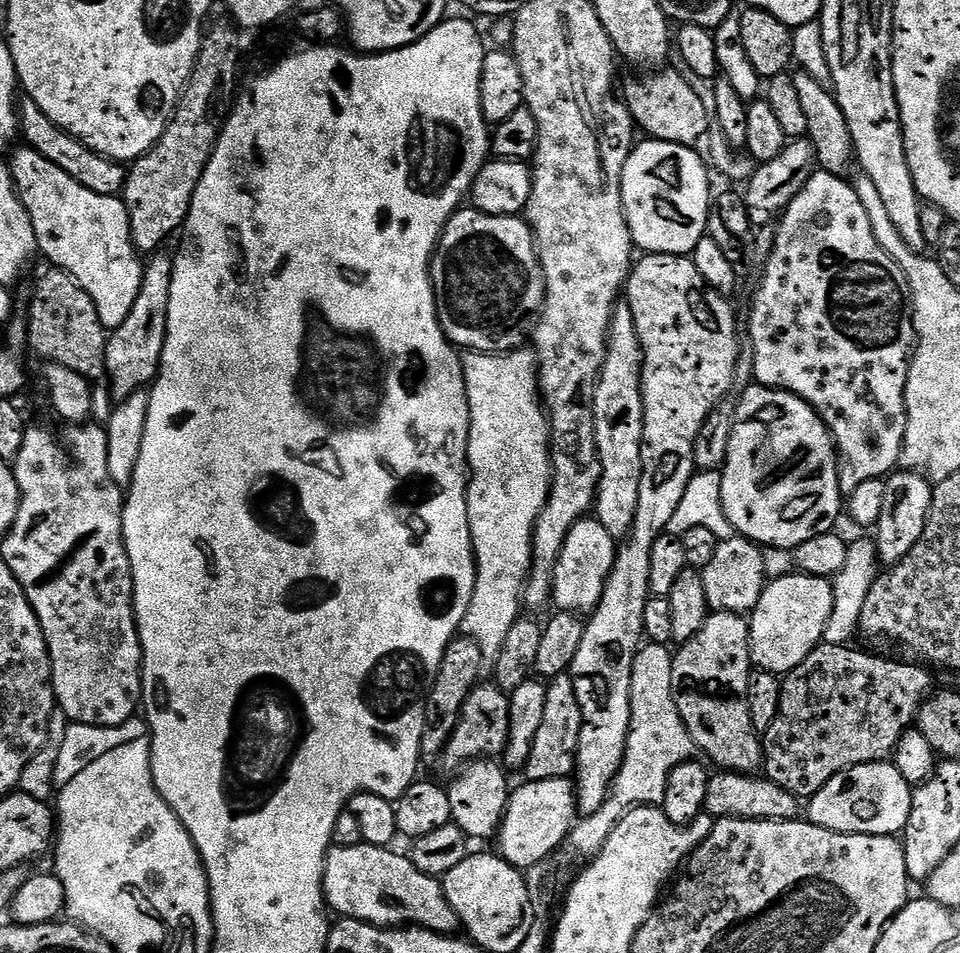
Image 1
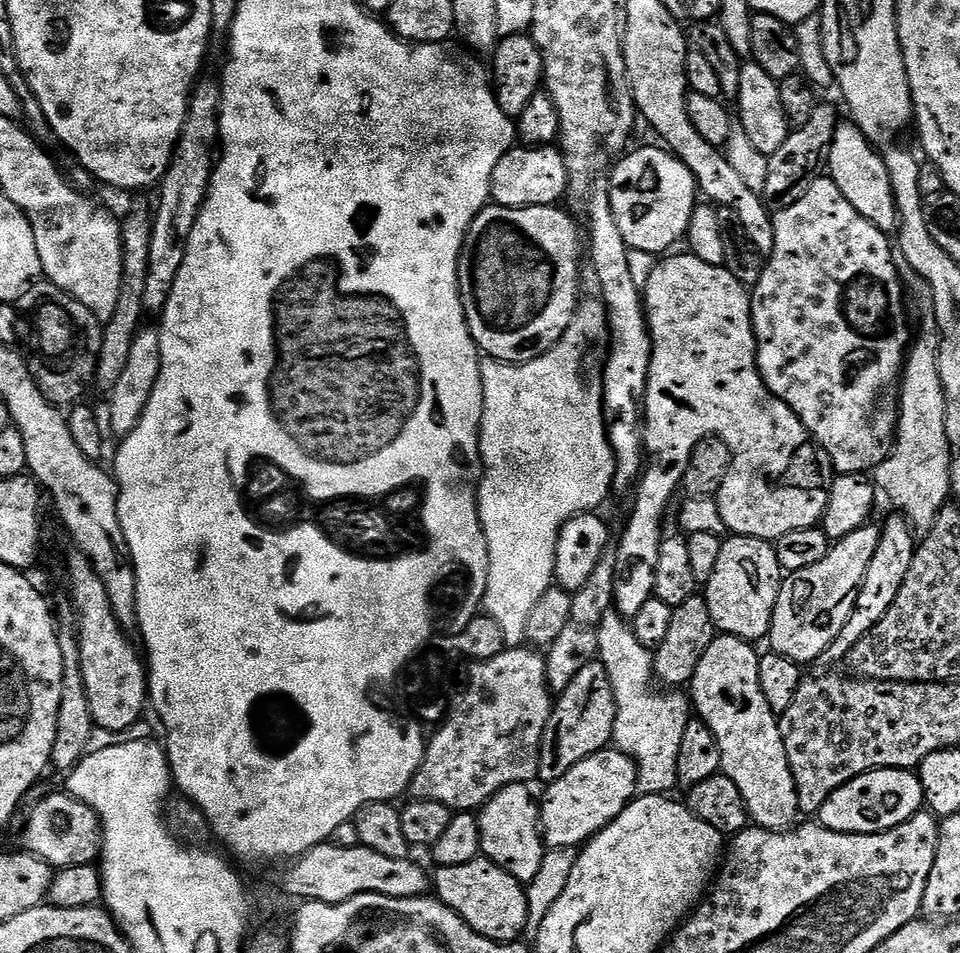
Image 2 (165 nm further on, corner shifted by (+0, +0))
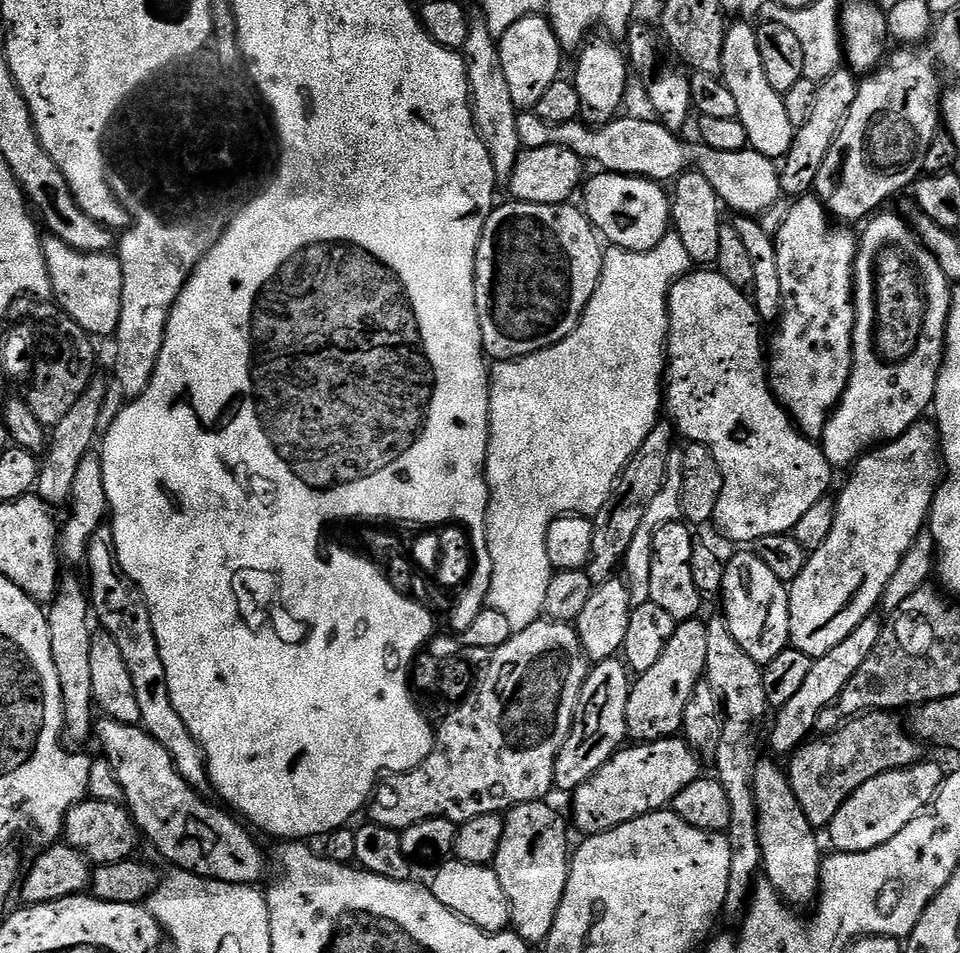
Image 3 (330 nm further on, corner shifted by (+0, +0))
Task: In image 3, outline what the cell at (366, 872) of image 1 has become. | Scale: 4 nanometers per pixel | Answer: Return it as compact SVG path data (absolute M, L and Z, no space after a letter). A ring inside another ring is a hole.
M104 718L95 725L94 736L104 747L103 755L120 783L123 803L131 812L136 827L172 866L227 884L256 886L261 883L264 852L256 845L253 833L223 807L207 804L204 801L207 799L178 774L168 751L149 732L135 724Z

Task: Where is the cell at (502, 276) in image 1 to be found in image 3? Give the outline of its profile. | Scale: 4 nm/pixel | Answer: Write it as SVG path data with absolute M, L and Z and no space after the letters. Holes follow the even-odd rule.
M507 203L493 207L476 247L478 322L484 351L496 362L520 360L569 336L598 286L604 261L601 237L579 207Z

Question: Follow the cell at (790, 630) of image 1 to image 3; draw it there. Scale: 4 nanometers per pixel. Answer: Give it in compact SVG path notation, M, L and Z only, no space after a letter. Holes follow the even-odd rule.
M917 422L913 424L896 440L889 440L887 444L881 444L875 450L861 456L854 465L856 473L849 478L848 485L841 490L840 496L835 497L836 513L834 514L834 526L830 530L830 538L826 538L826 542L822 542L822 546L818 551L809 555L808 564L802 570L802 574L798 574L798 578L791 581L788 588L790 634L792 635L790 644L791 647L802 650L802 654L813 658L824 656L830 650L834 650L834 646L838 646L838 642L842 642L842 638L846 638L846 634L850 634L850 630L854 630L854 626L858 626L863 620L869 619L875 613L872 611L878 608L878 605L883 601L886 586L890 582L890 578L894 578L894 572L898 570L904 555L910 550L912 543L920 537L920 533L925 531L932 511L932 499L936 496L936 489L939 488L942 479L942 449L937 425L932 422L929 422L929 424L924 423Z

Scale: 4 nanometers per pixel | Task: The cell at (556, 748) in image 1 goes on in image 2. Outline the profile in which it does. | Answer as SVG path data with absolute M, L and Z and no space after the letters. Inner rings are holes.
M593 662L582 666L578 674L574 674L574 682L559 693L550 718L546 722L546 730L540 743L539 779L550 785L566 770L578 766L595 752L603 752L613 743L612 731L616 721L616 699L610 678L606 674L606 666Z

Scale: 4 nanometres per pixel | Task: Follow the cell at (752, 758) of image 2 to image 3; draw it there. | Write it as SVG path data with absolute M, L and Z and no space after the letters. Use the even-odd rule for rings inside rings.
M757 759L754 770L754 794L758 806L758 842L762 846L762 872L768 883L774 886L777 894L784 899L789 906L796 904L811 905L817 899L820 890L820 866L822 863L822 851L820 852L820 840L817 829L802 814L802 806L798 806L798 798L788 781L788 773L783 767L775 764L775 759Z

